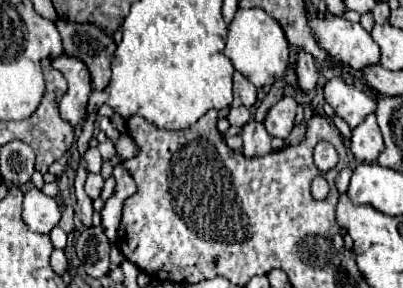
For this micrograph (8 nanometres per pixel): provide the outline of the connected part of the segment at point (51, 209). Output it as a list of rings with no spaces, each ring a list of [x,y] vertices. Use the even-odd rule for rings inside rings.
[[[29,190],[23,200],[23,220],[33,232],[49,234],[61,220],[59,204],[41,190]]]

